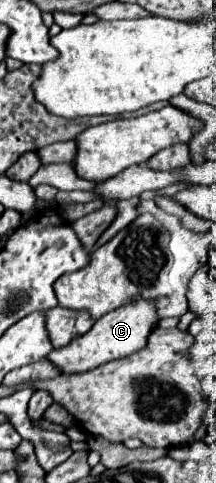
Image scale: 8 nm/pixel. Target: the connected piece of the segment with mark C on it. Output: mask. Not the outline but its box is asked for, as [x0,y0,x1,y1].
[48,299,158,373]

